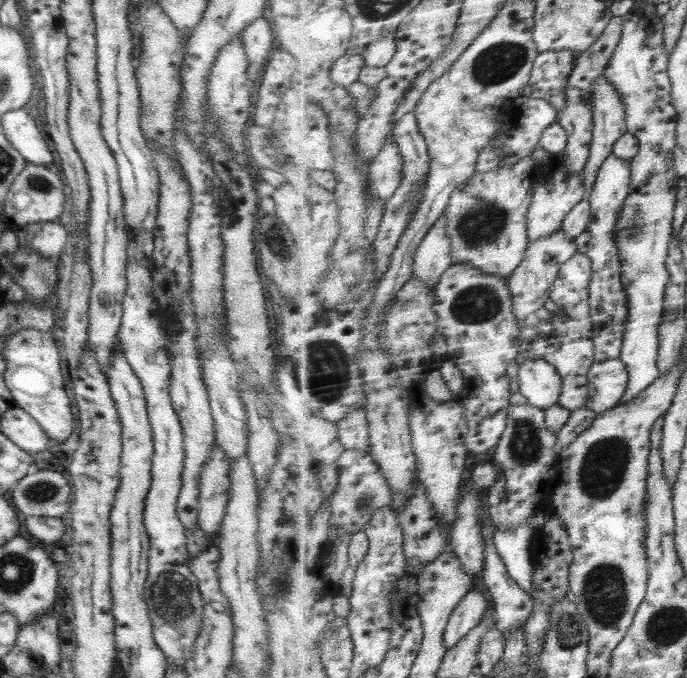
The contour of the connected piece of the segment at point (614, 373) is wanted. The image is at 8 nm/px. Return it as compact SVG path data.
M621 358L596 362L589 373L589 378L588 408L598 413L617 408L624 399L631 380L628 366Z

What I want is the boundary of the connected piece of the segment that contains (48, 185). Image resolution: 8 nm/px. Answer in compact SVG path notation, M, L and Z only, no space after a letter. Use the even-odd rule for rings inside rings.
M27 162L24 170L16 176L6 200L4 201L4 216L12 227L28 225L36 222L58 221L58 217L64 210L64 183L60 179L60 174L54 168L36 166Z

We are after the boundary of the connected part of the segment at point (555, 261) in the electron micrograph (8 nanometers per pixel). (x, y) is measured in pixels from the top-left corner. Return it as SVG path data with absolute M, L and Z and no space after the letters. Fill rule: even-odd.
M563 228L552 236L531 241L523 264L508 278L515 298L515 311L519 316L522 330L528 326L528 321L532 321L535 312L544 307L552 306L550 298L555 282L560 278L560 271L563 269L563 265L566 265L578 253L579 243L574 238L569 237Z

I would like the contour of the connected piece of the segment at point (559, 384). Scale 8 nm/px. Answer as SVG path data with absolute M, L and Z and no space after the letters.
M545 359L526 360L519 370L521 394L528 403L545 411L560 404L564 378L554 364Z

